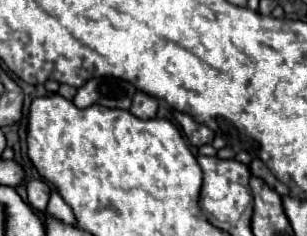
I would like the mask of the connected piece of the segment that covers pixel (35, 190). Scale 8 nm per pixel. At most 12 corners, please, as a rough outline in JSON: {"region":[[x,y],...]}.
{"region":[[29,181],[29,205],[43,211],[49,203],[51,187],[45,181]]}

